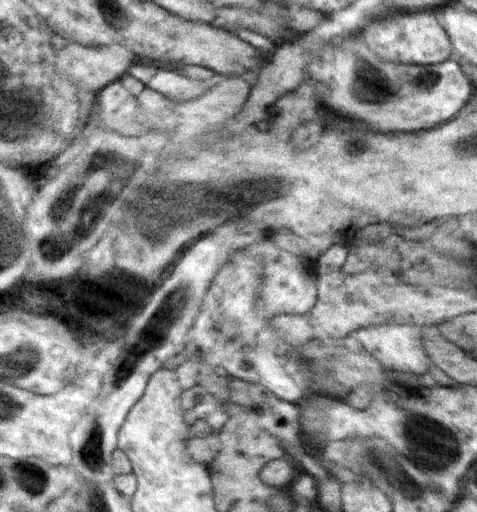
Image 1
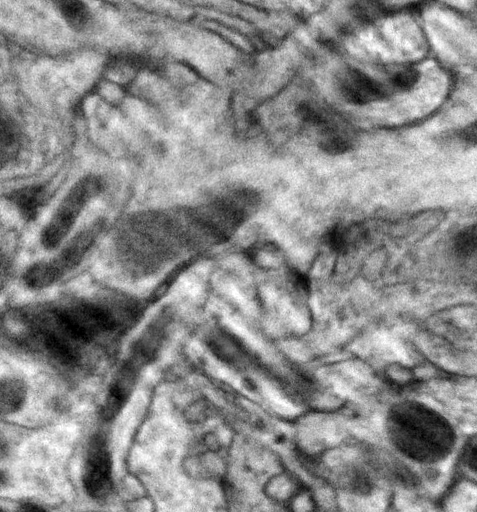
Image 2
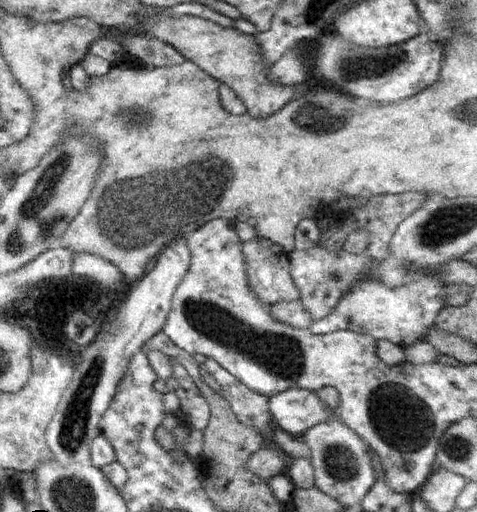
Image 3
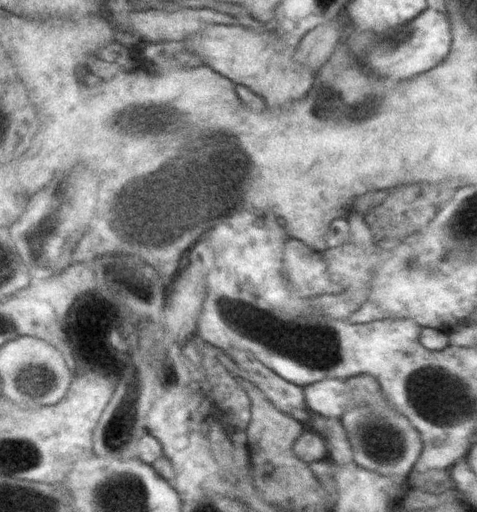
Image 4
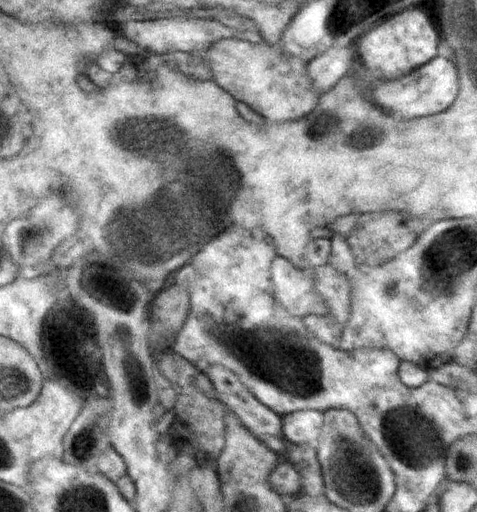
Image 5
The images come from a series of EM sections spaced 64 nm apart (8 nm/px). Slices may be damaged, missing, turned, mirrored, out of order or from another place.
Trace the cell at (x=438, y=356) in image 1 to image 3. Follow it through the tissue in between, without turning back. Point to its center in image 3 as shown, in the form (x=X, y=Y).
(x=448, y=345)

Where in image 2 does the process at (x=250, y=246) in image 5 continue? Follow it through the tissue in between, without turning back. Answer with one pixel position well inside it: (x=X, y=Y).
(x=424, y=423)

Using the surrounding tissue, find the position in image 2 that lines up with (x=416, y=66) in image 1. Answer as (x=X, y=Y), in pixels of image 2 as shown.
(x=395, y=64)

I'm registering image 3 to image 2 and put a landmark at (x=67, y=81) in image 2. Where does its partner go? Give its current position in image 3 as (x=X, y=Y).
(x=60, y=54)

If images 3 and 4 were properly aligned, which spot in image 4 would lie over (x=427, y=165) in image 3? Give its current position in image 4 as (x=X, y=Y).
(x=457, y=148)

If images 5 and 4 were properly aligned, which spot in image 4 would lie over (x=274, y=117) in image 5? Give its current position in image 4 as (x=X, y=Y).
(x=275, y=96)

